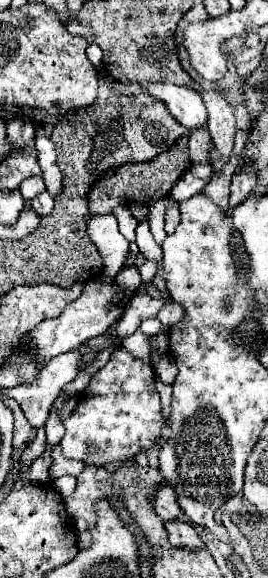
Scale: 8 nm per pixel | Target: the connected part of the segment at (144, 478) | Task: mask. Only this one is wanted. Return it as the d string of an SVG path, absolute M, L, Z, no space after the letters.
M123 464L119 466L113 476L109 476L109 472L103 468L94 466L85 466L82 472L76 477L75 492L65 498L65 510L71 518L83 518L89 526L93 526L97 522L97 514L95 514L95 504L99 500L111 500L111 502L121 502L125 506L125 510L131 514L131 518L135 520L137 528L145 534L149 546L151 546L151 554L149 560L159 560L161 552L169 546L167 542L167 530L161 522L161 518L157 518L157 514L153 512L153 498L157 488L163 482L161 472L157 472L155 468L141 468L137 464Z

